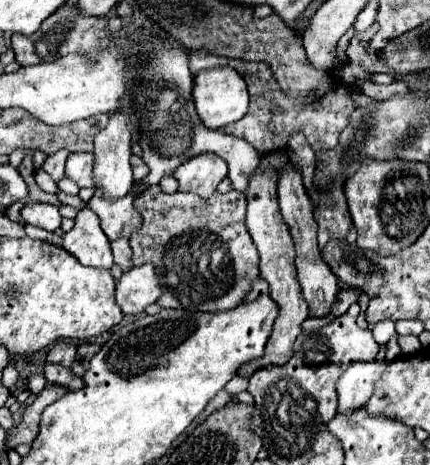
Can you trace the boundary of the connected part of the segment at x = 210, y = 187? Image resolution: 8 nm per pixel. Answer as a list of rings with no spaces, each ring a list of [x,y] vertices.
[[[200,154],[174,172],[174,178],[180,182],[180,192],[194,192],[200,198],[210,198],[226,176],[226,162],[216,154]]]

